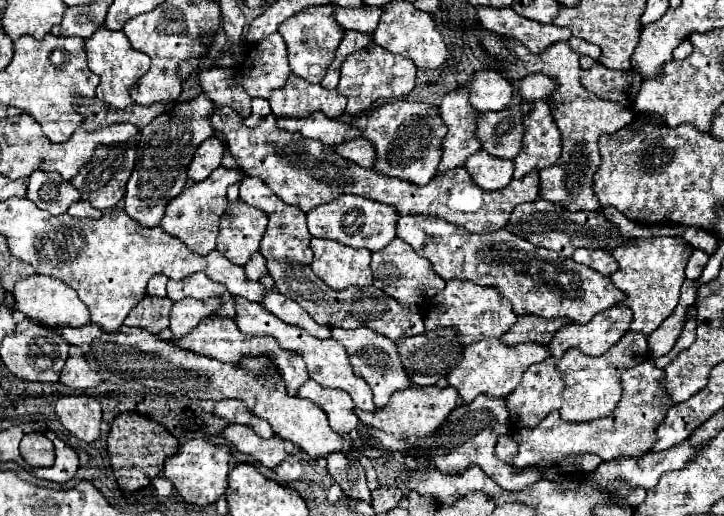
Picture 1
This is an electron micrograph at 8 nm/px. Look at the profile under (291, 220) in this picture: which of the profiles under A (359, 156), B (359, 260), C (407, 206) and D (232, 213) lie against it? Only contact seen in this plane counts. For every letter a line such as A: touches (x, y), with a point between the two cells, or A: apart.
A: apart
B: touches (312, 250)
C: touches (275, 194)
D: touches (266, 218)

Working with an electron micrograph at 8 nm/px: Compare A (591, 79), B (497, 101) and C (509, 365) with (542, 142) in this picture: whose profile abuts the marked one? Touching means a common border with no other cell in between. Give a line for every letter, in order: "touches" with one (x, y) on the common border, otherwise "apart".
A: apart
B: apart
C: apart

